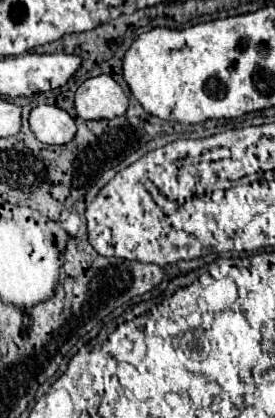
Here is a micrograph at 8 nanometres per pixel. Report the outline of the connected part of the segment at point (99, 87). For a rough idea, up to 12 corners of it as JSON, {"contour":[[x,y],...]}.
{"contour":[[111,75],[83,81],[75,109],[83,119],[115,119],[127,95]]}

